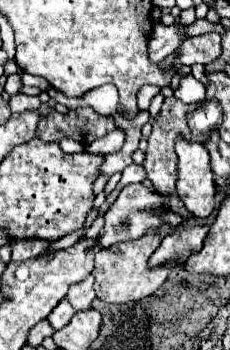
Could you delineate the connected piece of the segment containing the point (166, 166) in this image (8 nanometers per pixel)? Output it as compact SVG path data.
M170 96L164 100L164 106L160 110L160 114L154 118L152 122L152 134L148 136L148 148L146 148L146 160L144 160L144 170L146 170L146 178L152 182L154 190L156 192L162 192L162 194L170 194L174 192L174 186L176 186L176 180L178 180L178 157L175 156L175 140L176 138L184 138L186 142L200 142L200 144L206 144L206 140L210 138L208 134L206 136L194 136L188 128L188 122L186 122L186 114L192 110L192 106L186 106L182 100Z

